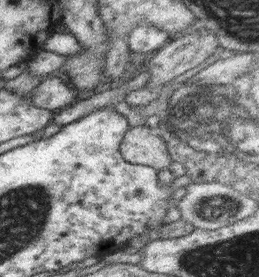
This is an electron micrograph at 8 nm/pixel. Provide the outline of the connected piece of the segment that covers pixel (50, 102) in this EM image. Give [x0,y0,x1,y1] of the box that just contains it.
[31,78,77,111]

